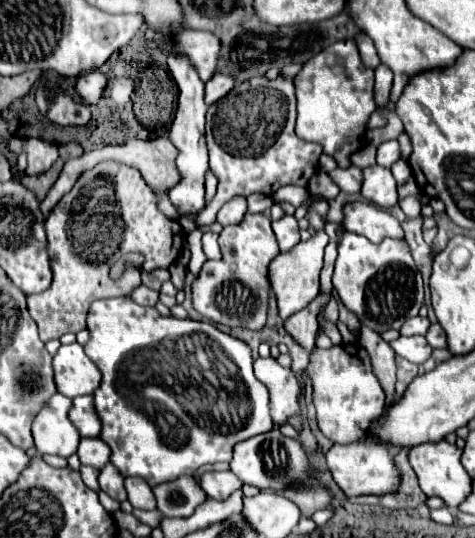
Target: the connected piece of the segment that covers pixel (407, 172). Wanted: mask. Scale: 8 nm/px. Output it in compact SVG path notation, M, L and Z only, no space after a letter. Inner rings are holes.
M399 159L394 164L394 178L397 182L397 185L403 184L410 176L412 172L407 162L404 162L403 159Z

